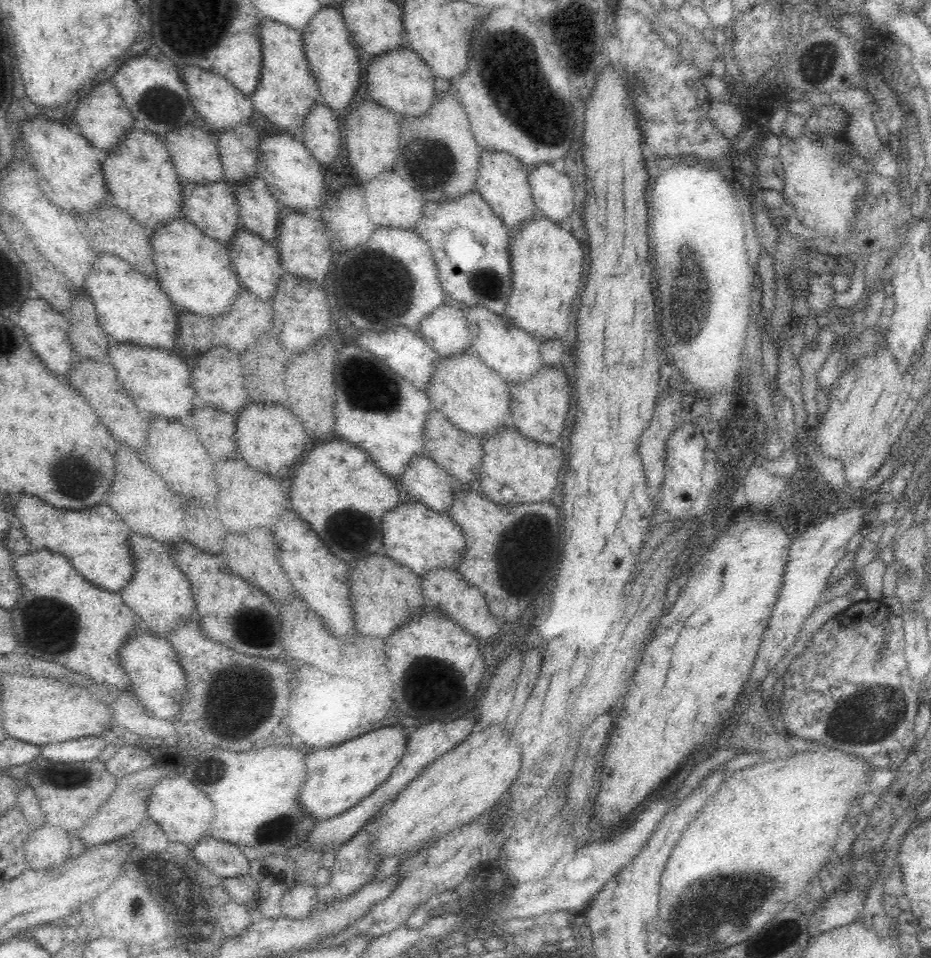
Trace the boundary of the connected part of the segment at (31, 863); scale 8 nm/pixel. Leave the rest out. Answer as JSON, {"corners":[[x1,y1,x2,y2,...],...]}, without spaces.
{"corners":[[44,823,31,830,24,842,24,861,28,869,54,868,71,854,71,837,63,827]]}

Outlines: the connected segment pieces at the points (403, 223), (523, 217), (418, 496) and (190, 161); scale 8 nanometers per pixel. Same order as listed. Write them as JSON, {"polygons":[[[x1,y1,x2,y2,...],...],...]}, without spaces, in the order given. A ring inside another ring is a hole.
{"polygons":[[[399,170,396,172,384,172,382,176,373,178,372,181,362,185,361,192,366,192,366,204,368,204,368,218,372,218,372,224,376,226,390,226,390,228,402,228,402,230,414,230,418,219,423,215,425,200,422,200,422,196,412,190,410,186,406,186,409,180,406,180,400,173]],[[488,150,481,151,479,163,475,190,480,193,510,232,520,230,522,225,540,215,531,195,528,180,530,170,524,163,508,153]],[[425,455,412,460,397,481,405,498,420,501,437,513,447,514,458,487,445,468]],[[201,123,187,124,162,136,175,166,180,184,213,183,223,180,223,166,215,136]]]}

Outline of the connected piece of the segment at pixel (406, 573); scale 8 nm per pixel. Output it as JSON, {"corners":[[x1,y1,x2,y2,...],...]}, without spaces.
{"corners":[[383,553,366,556,349,566,349,583,352,616,360,634,388,638,410,618,418,616,427,605,422,594,421,577]]}

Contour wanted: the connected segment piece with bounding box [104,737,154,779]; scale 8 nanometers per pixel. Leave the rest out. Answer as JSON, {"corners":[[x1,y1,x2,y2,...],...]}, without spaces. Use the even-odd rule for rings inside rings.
{"corners":[[121,737,121,743,118,750,110,757,110,760,106,760,105,770,108,773,114,775,117,779,124,778,127,774,132,774,154,765,152,761,152,755,138,744,130,744,126,741,126,744,122,744,123,738]]}

